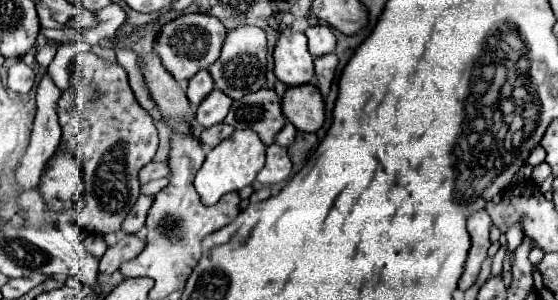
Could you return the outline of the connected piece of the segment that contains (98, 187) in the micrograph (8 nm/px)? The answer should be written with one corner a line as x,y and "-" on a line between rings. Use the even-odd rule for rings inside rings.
87,51
73,61
71,77
81,75
81,81
85,85
97,85
97,63
105,63
99,71
99,79
107,93
105,97
101,97
99,103
91,105
87,113
77,113
73,103
65,97
65,91
57,101
59,125
63,129
59,149
77,155
81,169
81,205
73,211
47,211
39,189
27,189
19,197
19,205
27,217
27,225
41,225
43,221
75,221
87,233
119,233
121,221
139,197
137,173
145,163
153,159
157,151
157,129
153,117
137,103
127,81
127,71
117,63
107,63
103,57

